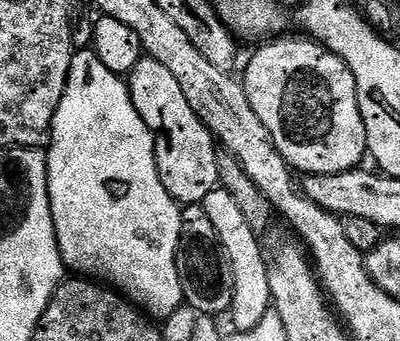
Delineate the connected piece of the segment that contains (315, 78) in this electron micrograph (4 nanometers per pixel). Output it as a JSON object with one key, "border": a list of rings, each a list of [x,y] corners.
{"border":[[[291,35],[260,43],[256,47],[259,49],[252,54],[247,69],[241,75],[249,106],[253,106],[257,118],[261,118],[265,130],[269,130],[269,138],[273,138],[277,150],[296,173],[316,176],[350,172],[351,169],[360,167],[364,163],[363,156],[365,160],[368,155],[365,122],[361,118],[353,74],[342,58],[322,44],[317,44],[310,38],[298,40]]]}

